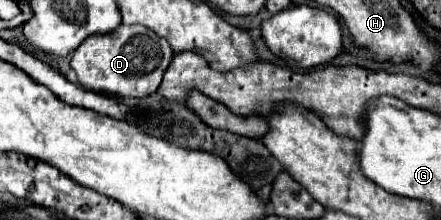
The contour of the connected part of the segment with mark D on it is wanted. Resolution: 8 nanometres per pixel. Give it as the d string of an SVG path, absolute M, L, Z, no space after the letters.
M120 25L106 35L92 35L72 53L72 69L78 75L78 85L96 93L118 97L146 97L154 93L172 59L172 49L166 39L142 25Z

